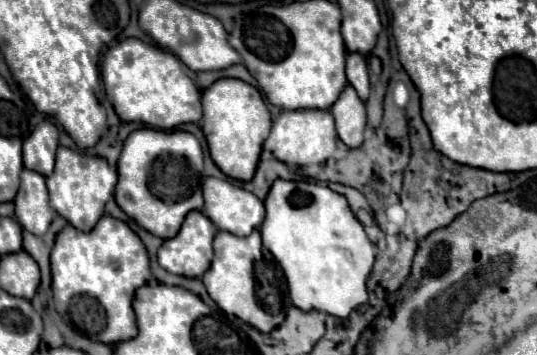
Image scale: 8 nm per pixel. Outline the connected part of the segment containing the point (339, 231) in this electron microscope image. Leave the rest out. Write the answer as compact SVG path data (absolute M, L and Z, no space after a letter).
M277 179L271 185L271 191L265 199L265 221L261 225L261 237L263 237L263 247L277 259L281 265L287 287L289 287L289 297L291 303L301 309L301 311L321 311L333 317L349 317L353 309L359 305L367 303L369 293L367 293L367 277L373 267L373 243L369 241L363 225L351 211L347 199L341 193L331 191L325 185L317 183L297 183L297 181L283 181Z

